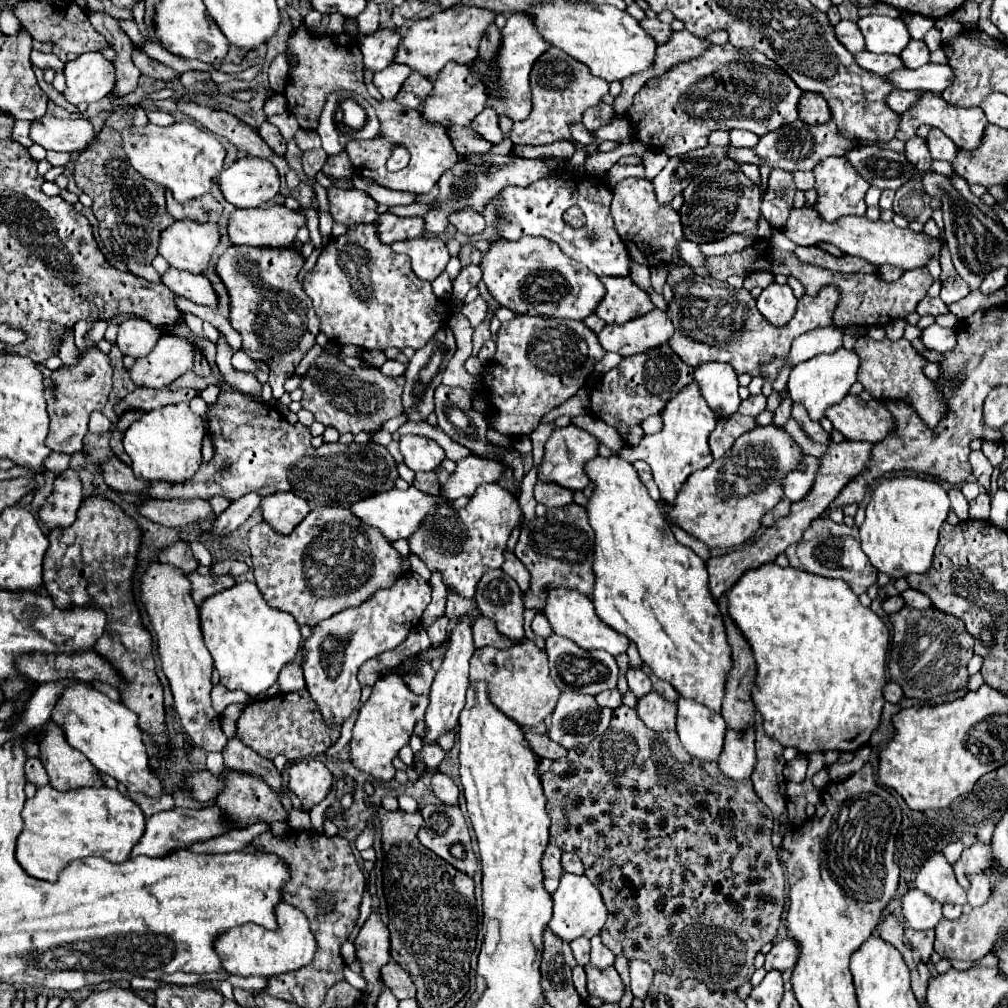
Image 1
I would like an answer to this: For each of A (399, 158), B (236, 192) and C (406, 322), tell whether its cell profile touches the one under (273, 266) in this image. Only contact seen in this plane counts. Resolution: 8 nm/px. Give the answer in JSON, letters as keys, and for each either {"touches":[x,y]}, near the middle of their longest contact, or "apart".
{"A":"apart","B":"apart","C":{"touches":[312,306]}}

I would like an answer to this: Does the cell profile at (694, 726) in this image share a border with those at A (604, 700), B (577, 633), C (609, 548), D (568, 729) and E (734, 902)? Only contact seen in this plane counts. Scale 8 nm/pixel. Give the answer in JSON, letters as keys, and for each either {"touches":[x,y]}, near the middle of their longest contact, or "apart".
{"A":"apart","B":"apart","C":{"touches":[699,703]},"D":"apart","E":{"touches":[689,752]}}

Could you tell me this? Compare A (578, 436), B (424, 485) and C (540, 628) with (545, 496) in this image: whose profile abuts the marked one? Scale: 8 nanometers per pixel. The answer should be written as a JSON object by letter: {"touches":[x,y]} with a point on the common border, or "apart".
{"A":{"touches":[556,484]},"B":"apart","C":"apart"}

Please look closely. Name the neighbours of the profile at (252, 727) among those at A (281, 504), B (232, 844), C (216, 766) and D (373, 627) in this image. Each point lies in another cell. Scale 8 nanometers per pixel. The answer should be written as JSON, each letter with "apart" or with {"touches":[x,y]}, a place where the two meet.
{"A":"apart","B":"apart","C":"apart","D":{"touches":[320,709]}}

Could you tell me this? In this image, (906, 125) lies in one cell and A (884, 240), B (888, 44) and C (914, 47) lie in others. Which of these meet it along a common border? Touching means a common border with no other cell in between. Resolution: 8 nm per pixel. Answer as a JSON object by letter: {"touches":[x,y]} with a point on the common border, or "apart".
{"A":"apart","B":"apart","C":"apart"}

